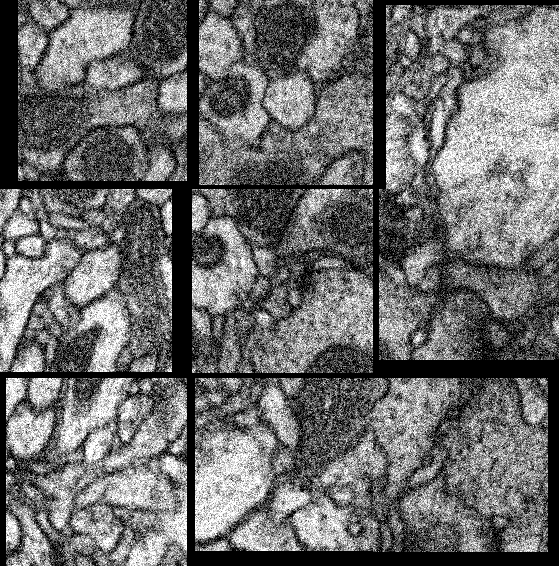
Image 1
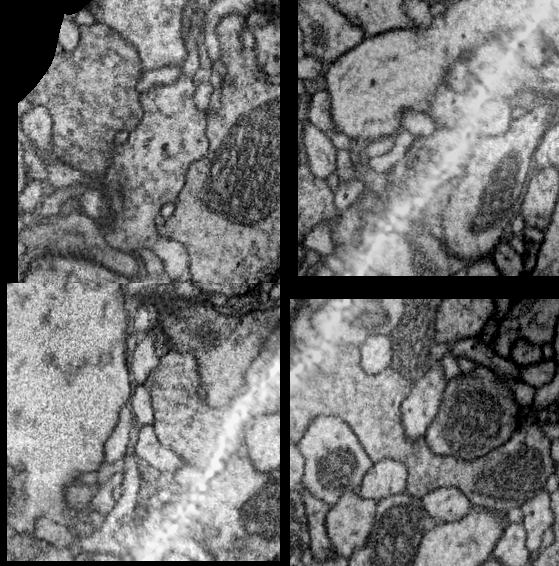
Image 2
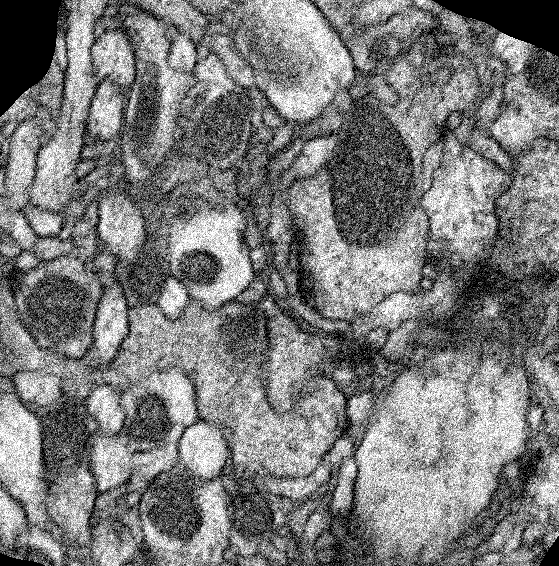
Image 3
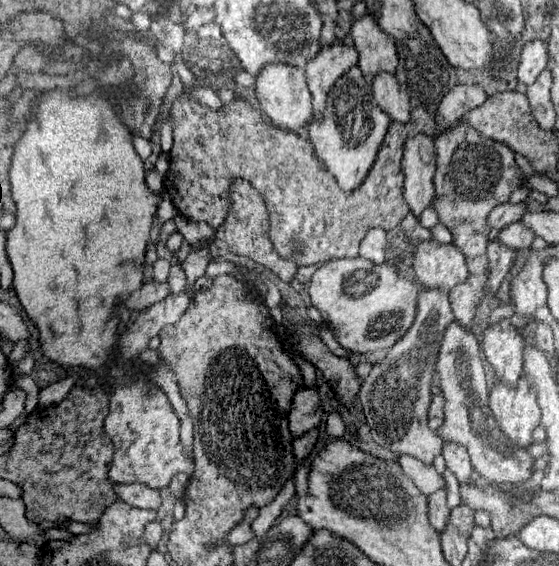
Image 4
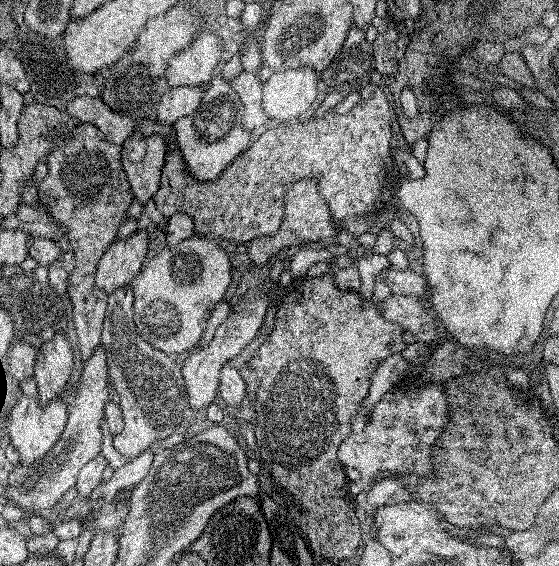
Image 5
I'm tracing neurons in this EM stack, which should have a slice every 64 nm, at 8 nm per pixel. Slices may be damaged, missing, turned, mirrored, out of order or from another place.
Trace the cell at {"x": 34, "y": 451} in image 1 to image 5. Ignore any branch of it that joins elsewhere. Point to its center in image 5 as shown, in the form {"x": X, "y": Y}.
{"x": 33, "y": 432}

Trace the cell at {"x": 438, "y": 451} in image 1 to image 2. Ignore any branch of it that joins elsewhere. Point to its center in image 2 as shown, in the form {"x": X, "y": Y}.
{"x": 154, "y": 77}

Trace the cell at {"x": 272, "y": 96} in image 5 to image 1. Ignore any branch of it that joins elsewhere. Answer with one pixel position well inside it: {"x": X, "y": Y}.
{"x": 292, "y": 102}

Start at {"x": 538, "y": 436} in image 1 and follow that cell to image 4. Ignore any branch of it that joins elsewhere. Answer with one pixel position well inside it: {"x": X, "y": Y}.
{"x": 59, "y": 457}

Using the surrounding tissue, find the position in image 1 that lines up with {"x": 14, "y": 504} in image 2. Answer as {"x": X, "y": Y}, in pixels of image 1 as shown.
{"x": 551, "y": 42}

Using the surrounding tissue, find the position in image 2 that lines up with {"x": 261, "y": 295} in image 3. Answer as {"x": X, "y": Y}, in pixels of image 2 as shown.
{"x": 295, "y": 329}

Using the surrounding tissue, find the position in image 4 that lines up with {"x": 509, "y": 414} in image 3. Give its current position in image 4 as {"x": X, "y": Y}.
{"x": 30, "y": 270}

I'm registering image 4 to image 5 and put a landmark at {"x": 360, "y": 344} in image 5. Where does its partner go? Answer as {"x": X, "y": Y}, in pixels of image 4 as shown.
{"x": 193, "y": 339}

